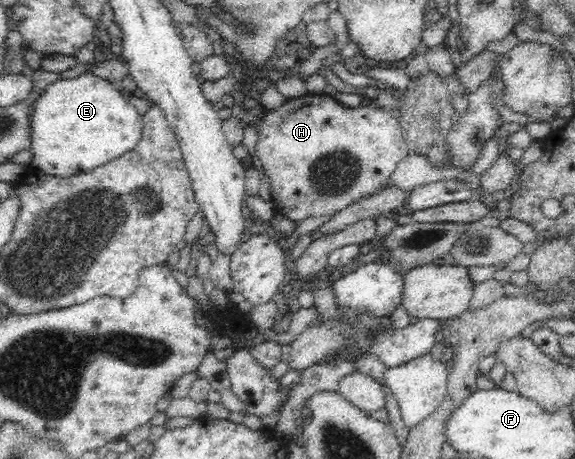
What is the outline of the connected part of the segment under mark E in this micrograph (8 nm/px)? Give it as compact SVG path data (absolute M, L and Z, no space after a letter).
M84 73L75 78L63 79L49 84L32 107L30 116L30 147L32 161L29 167L42 170L51 176L68 177L88 173L130 151L142 135L142 116L131 105L121 89L102 77Z

